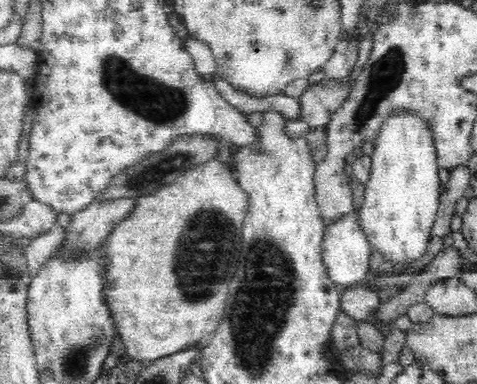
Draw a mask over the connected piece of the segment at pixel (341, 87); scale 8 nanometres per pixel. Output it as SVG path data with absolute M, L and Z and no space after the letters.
M348 77L343 81L323 79L319 83L310 83L306 91L298 97L300 119L311 130L326 127L333 113L343 105L351 93Z

